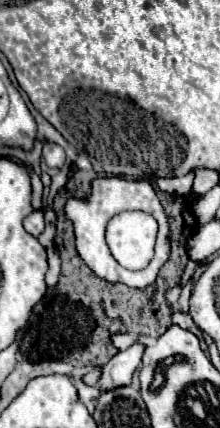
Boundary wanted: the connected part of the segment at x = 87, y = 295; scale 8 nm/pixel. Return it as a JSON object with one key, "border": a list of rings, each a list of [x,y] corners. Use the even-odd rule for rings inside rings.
{"border":[[[78,170],[60,196],[54,200],[54,212],[56,212],[56,240],[54,246],[62,258],[62,270],[60,280],[52,294],[44,296],[44,300],[34,308],[34,318],[30,318],[26,334],[20,342],[20,354],[26,360],[42,362],[42,360],[64,360],[74,366],[86,366],[96,364],[104,366],[112,356],[118,354],[118,348],[114,348],[110,336],[118,332],[132,332],[136,336],[150,336],[158,338],[166,332],[170,326],[170,308],[164,302],[164,292],[170,286],[180,284],[180,276],[188,262],[186,252],[186,238],[196,230],[196,216],[192,212],[192,204],[184,196],[174,196],[166,192],[158,192],[158,198],[168,214],[170,230],[172,230],[172,254],[170,260],[160,268],[158,278],[154,284],[146,288],[128,288],[126,284],[110,284],[102,278],[98,278],[80,258],[74,246],[74,234],[70,222],[66,222],[64,216],[64,198],[76,196],[84,198],[88,194],[88,186],[94,180],[94,172]]]}

